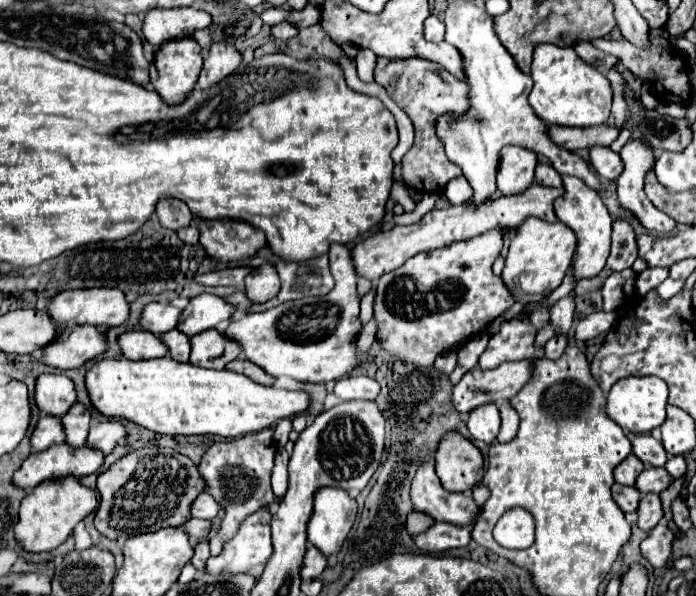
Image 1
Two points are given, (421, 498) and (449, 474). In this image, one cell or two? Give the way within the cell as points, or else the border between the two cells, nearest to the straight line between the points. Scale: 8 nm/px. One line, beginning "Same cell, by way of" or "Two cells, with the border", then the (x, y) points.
Two cells, with the border (434, 460), (436, 474), (438, 475), (438, 478), (440, 479), (442, 486), (449, 493), (470, 492)

